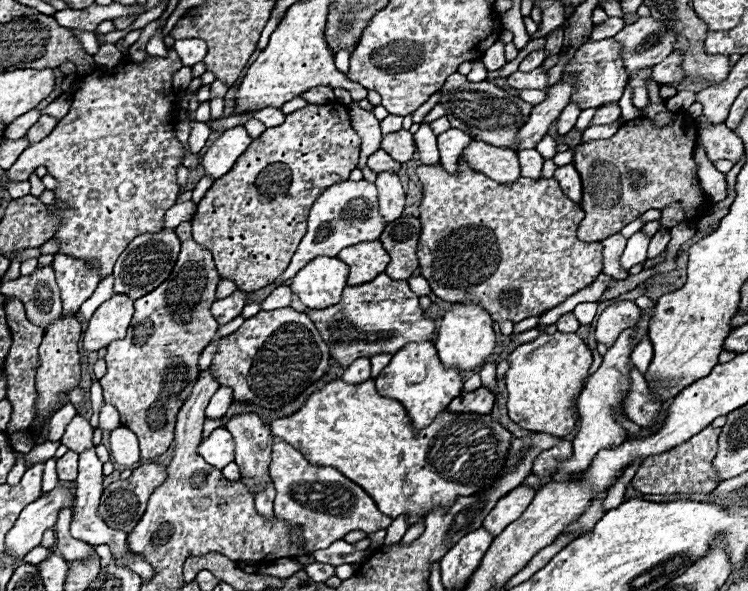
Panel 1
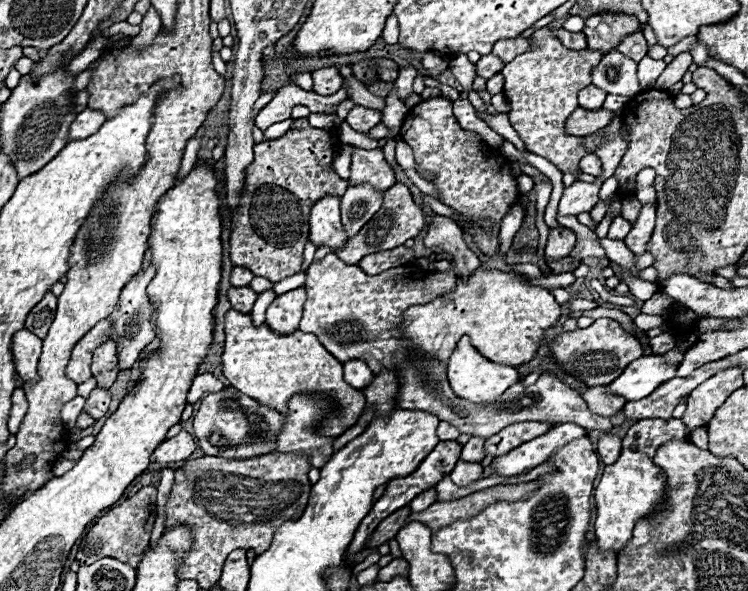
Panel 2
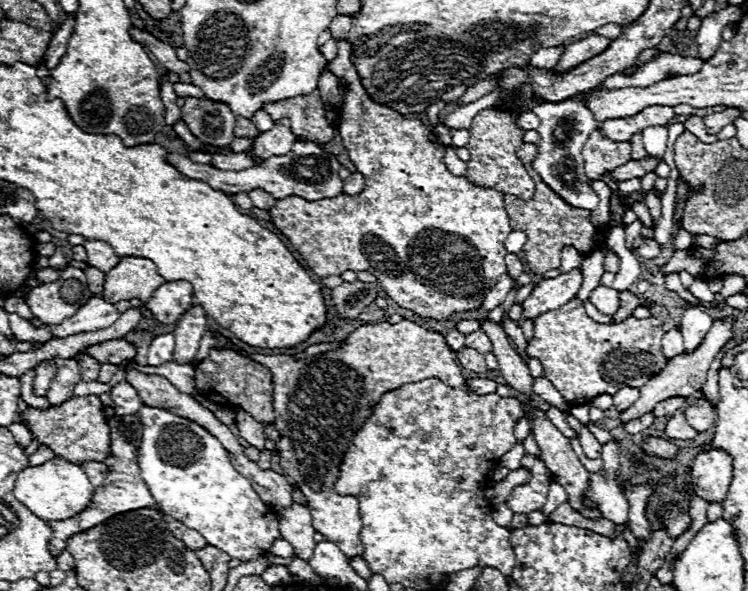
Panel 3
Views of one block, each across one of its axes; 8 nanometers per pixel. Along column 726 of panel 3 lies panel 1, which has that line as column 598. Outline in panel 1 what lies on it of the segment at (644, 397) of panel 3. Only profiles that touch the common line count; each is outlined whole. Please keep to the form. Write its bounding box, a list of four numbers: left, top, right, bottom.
[596,302,640,346]

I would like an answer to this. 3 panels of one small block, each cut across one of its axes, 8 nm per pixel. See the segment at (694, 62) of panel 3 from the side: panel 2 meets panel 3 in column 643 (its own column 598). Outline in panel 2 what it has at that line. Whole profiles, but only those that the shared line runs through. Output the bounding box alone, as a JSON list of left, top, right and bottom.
[592,50,640,98]

